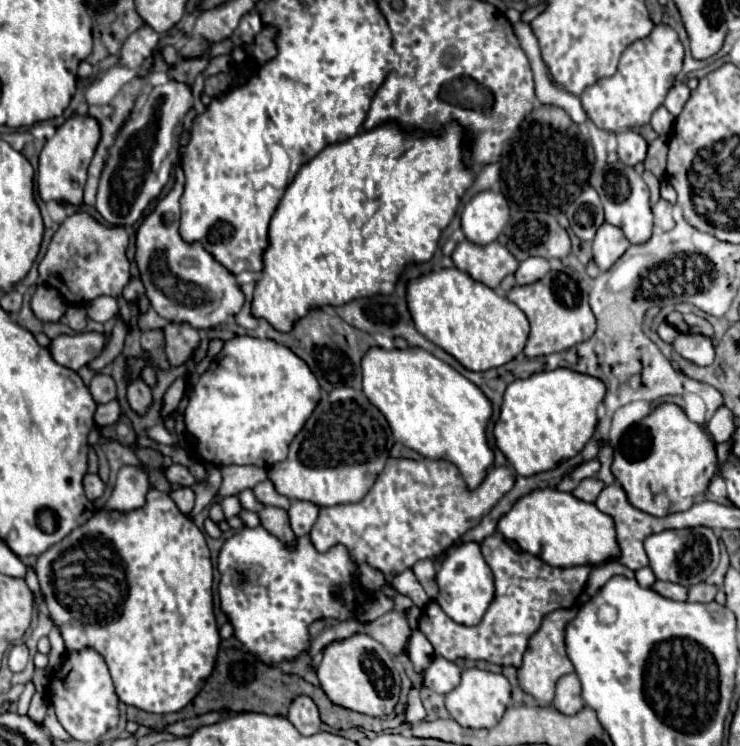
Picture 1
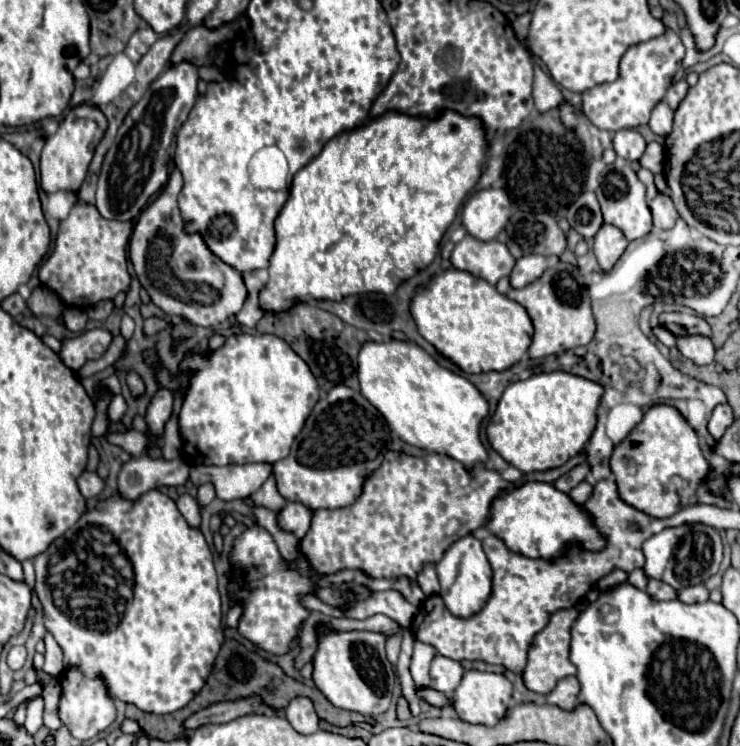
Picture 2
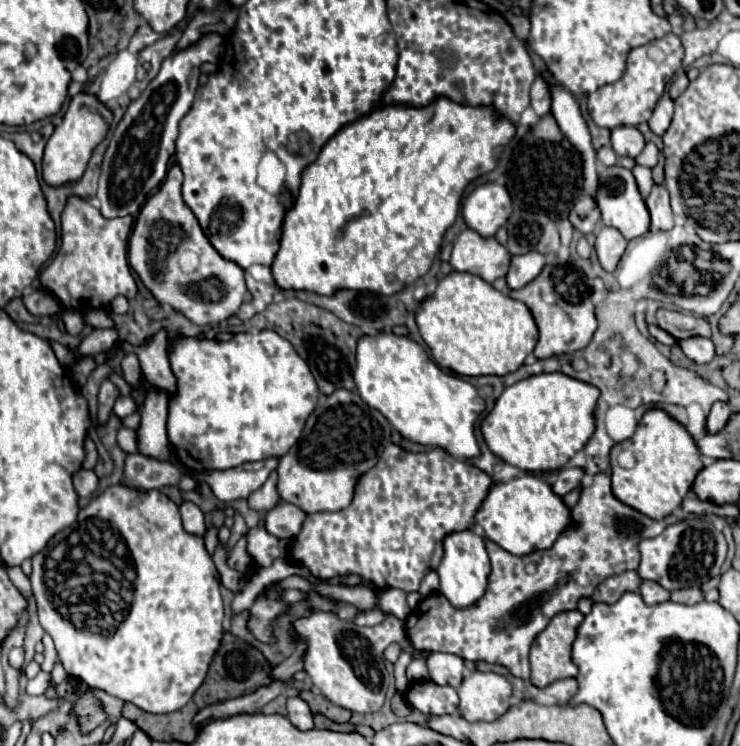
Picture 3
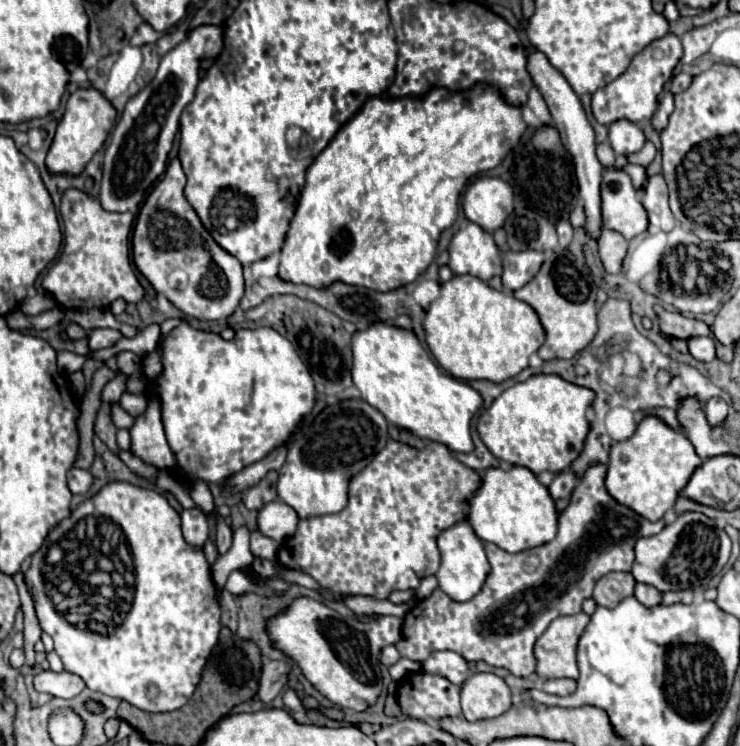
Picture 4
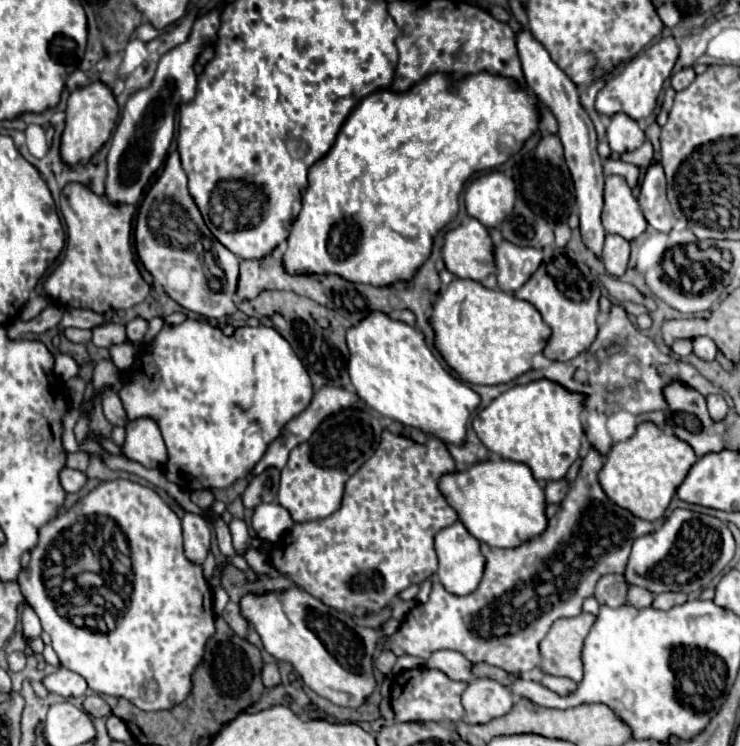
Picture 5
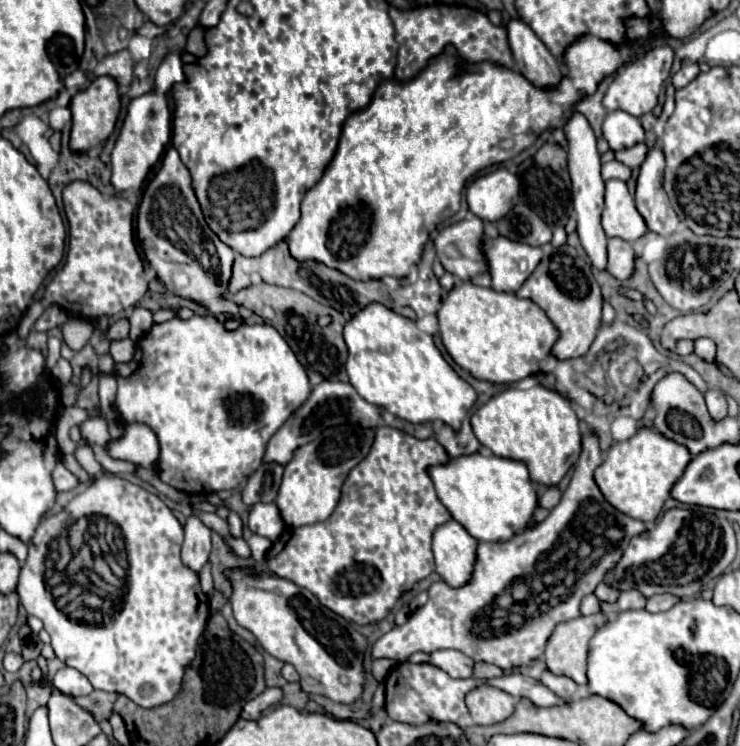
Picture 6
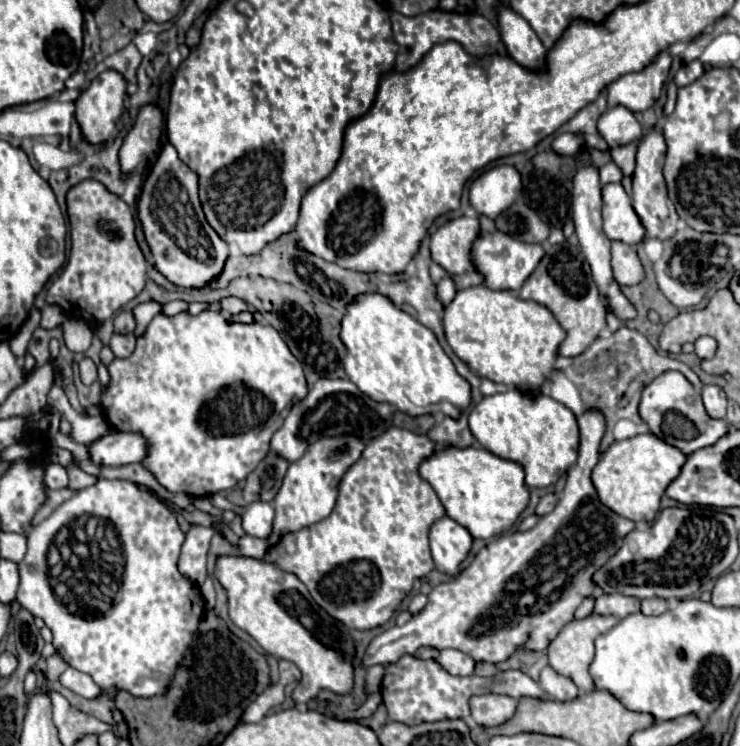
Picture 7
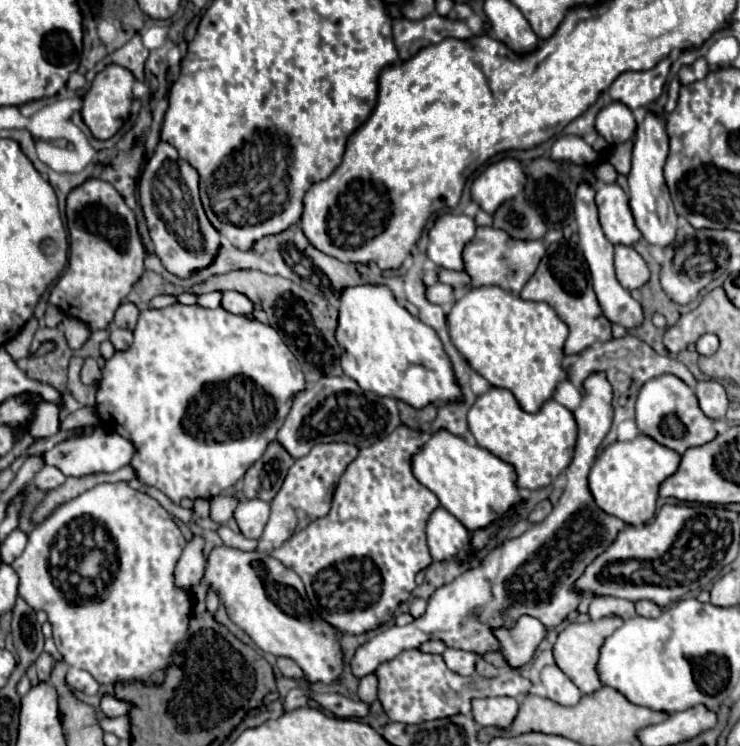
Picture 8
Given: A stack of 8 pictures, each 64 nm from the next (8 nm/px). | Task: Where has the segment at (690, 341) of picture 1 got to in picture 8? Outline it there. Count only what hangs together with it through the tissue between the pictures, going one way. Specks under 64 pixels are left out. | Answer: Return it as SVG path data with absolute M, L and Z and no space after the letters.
M704 334L698 342L696 342L696 350L702 356L712 356L718 350L718 336L716 334Z

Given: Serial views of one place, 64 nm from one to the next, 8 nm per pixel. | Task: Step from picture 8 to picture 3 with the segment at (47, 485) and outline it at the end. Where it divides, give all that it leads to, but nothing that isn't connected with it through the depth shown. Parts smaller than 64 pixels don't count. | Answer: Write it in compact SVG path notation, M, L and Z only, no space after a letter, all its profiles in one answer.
M78 470L72 476L72 484L78 496L90 496L94 492L94 488L98 486L98 476L92 470Z

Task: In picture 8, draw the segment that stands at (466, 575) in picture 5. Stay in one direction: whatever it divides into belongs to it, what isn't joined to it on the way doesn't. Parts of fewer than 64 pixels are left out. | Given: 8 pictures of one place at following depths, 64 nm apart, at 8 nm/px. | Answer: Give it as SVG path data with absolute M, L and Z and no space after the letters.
M438 506L426 524L428 548L434 560L452 560L470 542L470 532L446 508Z

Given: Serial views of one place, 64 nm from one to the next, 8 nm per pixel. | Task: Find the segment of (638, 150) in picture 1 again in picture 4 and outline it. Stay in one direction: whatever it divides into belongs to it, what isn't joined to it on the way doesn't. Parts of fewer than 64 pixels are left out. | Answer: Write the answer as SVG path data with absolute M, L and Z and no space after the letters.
M616 120L608 126L608 142L614 148L616 154L632 154L638 152L646 138L638 124L632 124L630 120Z

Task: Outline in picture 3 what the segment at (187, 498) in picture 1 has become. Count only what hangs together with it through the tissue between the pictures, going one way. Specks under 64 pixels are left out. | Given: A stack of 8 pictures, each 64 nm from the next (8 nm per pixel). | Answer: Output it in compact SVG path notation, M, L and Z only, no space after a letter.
M182 502L180 506L180 514L182 514L182 524L184 530L192 536L204 536L206 534L206 522L204 522L204 514L202 510L192 504L192 502Z

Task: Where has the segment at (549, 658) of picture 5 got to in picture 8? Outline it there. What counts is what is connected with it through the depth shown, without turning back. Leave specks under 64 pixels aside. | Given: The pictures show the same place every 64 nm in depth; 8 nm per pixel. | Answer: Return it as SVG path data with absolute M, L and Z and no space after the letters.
M602 618L602 620L588 620L584 624L572 622L568 624L564 630L560 630L558 640L554 644L554 658L556 664L560 666L560 670L564 674L568 674L568 678L584 692L584 694L592 694L596 692L602 684L600 684L600 674L596 672L596 664L600 658L600 644L604 644L604 640L622 624L624 620L620 618Z

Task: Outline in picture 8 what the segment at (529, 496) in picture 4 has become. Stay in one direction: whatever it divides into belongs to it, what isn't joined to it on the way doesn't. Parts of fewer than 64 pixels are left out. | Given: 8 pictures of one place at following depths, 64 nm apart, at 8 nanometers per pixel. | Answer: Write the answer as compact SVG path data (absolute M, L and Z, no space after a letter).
M446 428L436 430L422 444L422 448L412 456L412 472L420 484L424 484L428 490L432 490L438 496L440 506L446 508L450 514L454 514L468 530L488 526L490 522L500 518L504 512L508 512L512 506L520 504L520 500L522 500L520 492L516 488L516 472L510 464L506 464L504 460L500 460L492 452L468 442L466 438L450 434Z

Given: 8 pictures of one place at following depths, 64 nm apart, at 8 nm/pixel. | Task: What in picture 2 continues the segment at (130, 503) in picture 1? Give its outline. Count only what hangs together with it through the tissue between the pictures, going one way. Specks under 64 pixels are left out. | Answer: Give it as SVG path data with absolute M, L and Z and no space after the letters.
M142 454L138 458L128 460L118 476L118 492L136 500L144 492L160 488L160 486L182 486L188 480L188 464L180 460L164 460L150 458Z

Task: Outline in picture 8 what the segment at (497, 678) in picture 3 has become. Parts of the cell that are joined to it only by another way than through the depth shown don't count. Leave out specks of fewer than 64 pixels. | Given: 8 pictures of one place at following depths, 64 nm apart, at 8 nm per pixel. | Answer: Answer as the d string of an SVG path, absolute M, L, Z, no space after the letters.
M480 698L472 700L472 716L480 726L508 728L520 708L518 698Z

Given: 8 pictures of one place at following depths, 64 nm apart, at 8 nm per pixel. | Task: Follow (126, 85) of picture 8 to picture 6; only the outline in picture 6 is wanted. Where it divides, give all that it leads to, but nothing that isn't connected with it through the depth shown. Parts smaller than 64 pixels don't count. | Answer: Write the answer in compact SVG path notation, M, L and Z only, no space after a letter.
M98 76L86 90L78 92L72 102L72 134L70 134L70 148L76 152L88 152L102 140L106 140L114 132L114 124L120 114L120 92L118 82L112 76Z

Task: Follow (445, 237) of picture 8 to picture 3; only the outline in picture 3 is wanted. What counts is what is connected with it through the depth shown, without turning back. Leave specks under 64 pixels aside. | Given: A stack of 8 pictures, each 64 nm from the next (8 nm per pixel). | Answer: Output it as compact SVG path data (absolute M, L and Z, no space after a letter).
M466 228L454 240L450 266L458 272L468 272L486 282L494 282L496 278L506 276L510 254L494 238L482 238L476 230Z

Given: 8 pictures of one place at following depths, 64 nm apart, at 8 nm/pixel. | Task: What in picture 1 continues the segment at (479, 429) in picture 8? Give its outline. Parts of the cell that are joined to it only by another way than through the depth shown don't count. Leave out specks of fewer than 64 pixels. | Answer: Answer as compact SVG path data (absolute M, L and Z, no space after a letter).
M558 368L552 372L538 372L526 380L514 380L506 392L500 408L500 416L494 424L494 440L506 460L514 466L520 476L532 476L538 472L546 472L576 456L586 442L594 436L596 430L596 408L602 402L606 386L592 376L572 372L568 368Z

